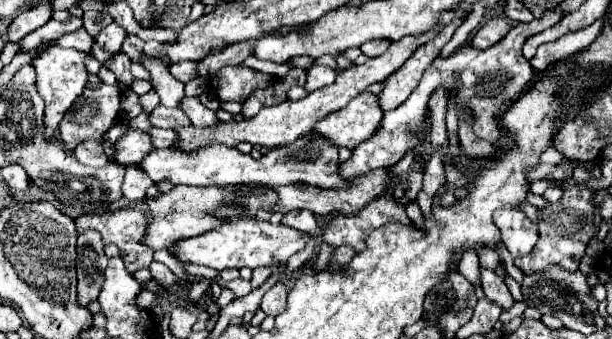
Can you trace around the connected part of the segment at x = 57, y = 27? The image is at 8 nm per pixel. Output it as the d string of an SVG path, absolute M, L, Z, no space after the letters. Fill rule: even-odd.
M68 18L66 22L56 22L56 20L50 20L46 22L40 30L28 34L28 38L20 40L20 48L18 52L30 52L30 50L36 50L40 44L44 42L50 42L50 40L58 40L60 36L68 34L68 32L74 32L82 28L82 18Z

